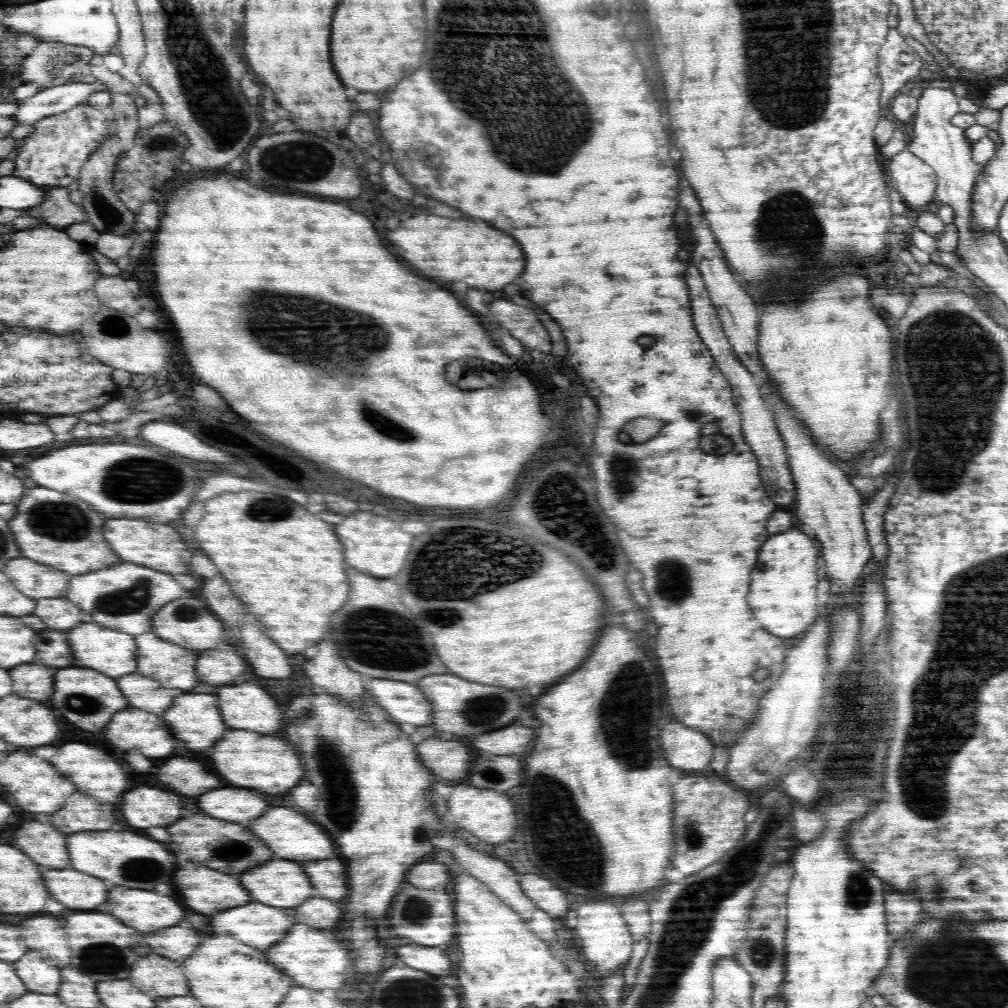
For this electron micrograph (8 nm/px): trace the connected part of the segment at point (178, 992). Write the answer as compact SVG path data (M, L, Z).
M156 954L143 956L132 966L130 980L136 988L157 999L160 996L188 996L188 980L184 968Z

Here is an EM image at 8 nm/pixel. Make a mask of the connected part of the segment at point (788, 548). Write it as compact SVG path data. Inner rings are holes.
M790 529L769 536L760 550L756 572L752 574L748 602L762 628L780 638L802 636L822 609L816 599L816 586L822 578L820 548L806 529Z

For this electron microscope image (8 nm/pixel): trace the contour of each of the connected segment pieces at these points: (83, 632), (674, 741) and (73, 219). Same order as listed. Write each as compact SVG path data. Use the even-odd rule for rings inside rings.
M84 622L72 628L68 634L68 644L76 658L76 666L86 666L104 672L106 676L118 678L124 674L136 672L136 640L124 632L116 632L114 628L100 628L98 624Z
M680 721L664 724L660 741L671 767L696 772L712 762L715 748L712 740L706 734L696 732L696 729Z
M66 188L48 189L48 196L39 204L39 218L44 226L61 228L67 226L88 223L87 214L81 205L75 205L70 201L70 191Z

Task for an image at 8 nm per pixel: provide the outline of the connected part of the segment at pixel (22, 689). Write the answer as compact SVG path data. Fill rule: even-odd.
M22 664L8 670L14 682L14 694L30 698L30 700L46 700L54 692L54 674L56 668L50 670L46 666Z

